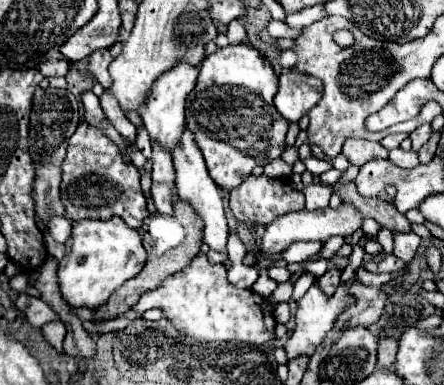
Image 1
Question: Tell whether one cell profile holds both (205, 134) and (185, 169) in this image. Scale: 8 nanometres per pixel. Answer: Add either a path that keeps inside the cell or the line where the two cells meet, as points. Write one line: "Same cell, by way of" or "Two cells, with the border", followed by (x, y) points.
Two cells, with the border (185, 125), (188, 125), (188, 128), (193, 132), (196, 144), (204, 155), (208, 172), (212, 180), (221, 189)

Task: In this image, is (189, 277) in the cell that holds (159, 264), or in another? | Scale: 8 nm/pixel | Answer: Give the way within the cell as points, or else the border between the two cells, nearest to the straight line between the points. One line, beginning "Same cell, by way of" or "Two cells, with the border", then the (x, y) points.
Two cells, with the border (131, 310), (140, 301), (142, 294), (160, 287), (161, 283), (168, 276), (184, 270), (200, 253)

